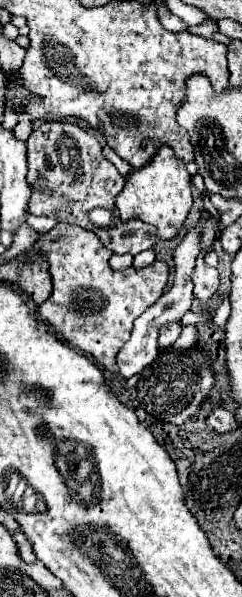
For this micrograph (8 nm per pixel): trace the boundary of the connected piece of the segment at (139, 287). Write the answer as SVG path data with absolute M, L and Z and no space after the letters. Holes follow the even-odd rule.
M58 223L48 235L34 245L42 249L50 263L54 291L48 307L38 307L40 321L52 325L56 333L68 341L70 347L92 355L108 371L118 371L116 353L130 339L134 321L164 293L168 283L168 265L156 259L144 269L128 267L128 271L114 271L108 265L112 251L108 251L94 231ZM50 237L56 237L54 241Z

